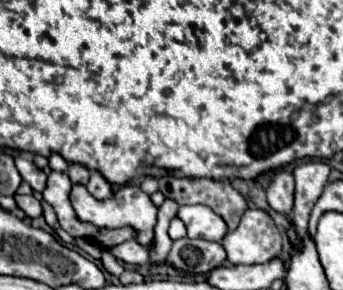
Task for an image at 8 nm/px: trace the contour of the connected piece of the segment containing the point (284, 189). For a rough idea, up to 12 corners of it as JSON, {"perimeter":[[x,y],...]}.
{"perimeter":[[279,171],[267,189],[277,213],[293,211],[293,175]]}

